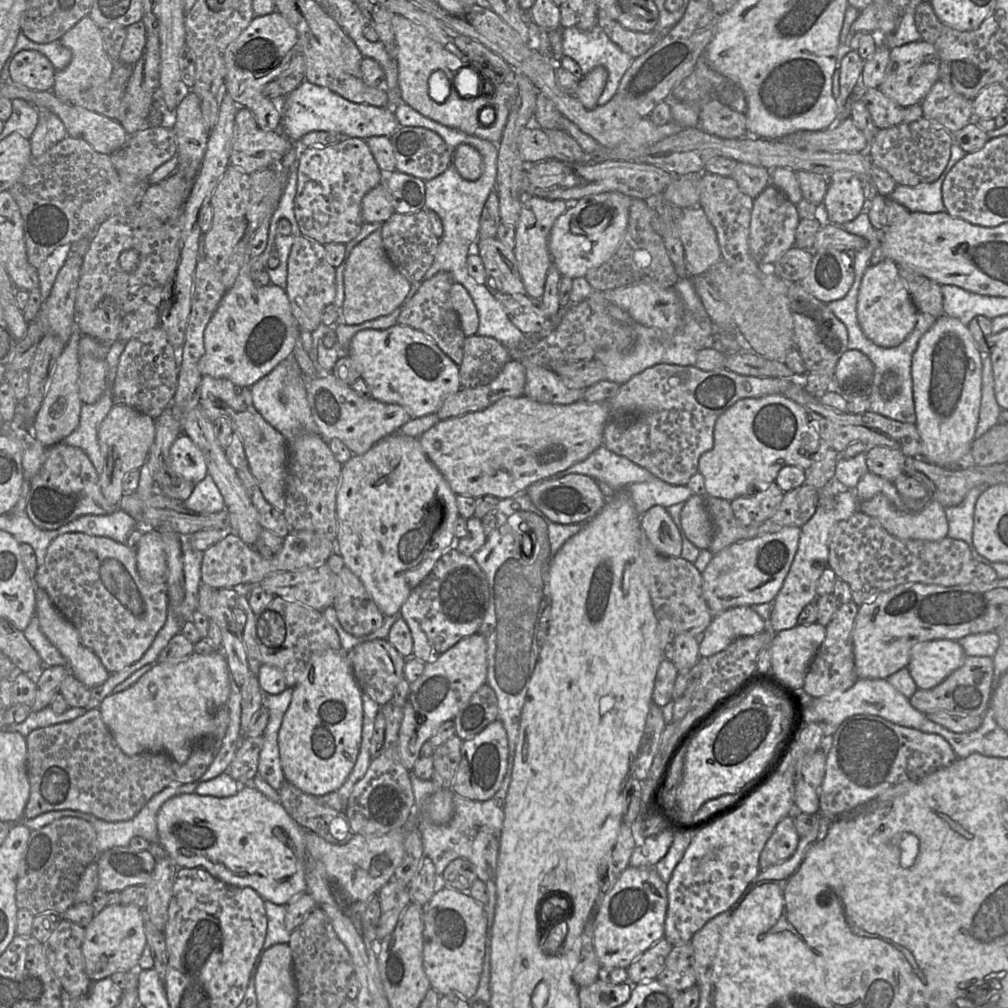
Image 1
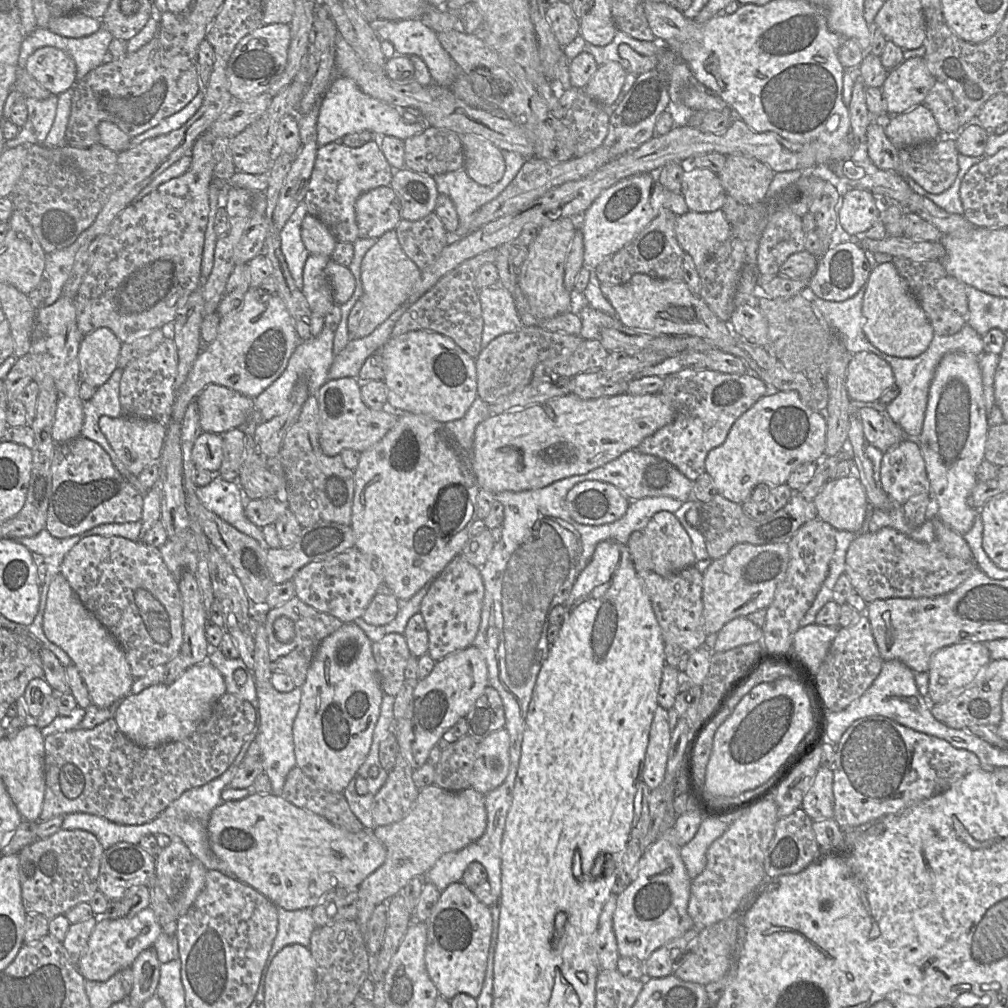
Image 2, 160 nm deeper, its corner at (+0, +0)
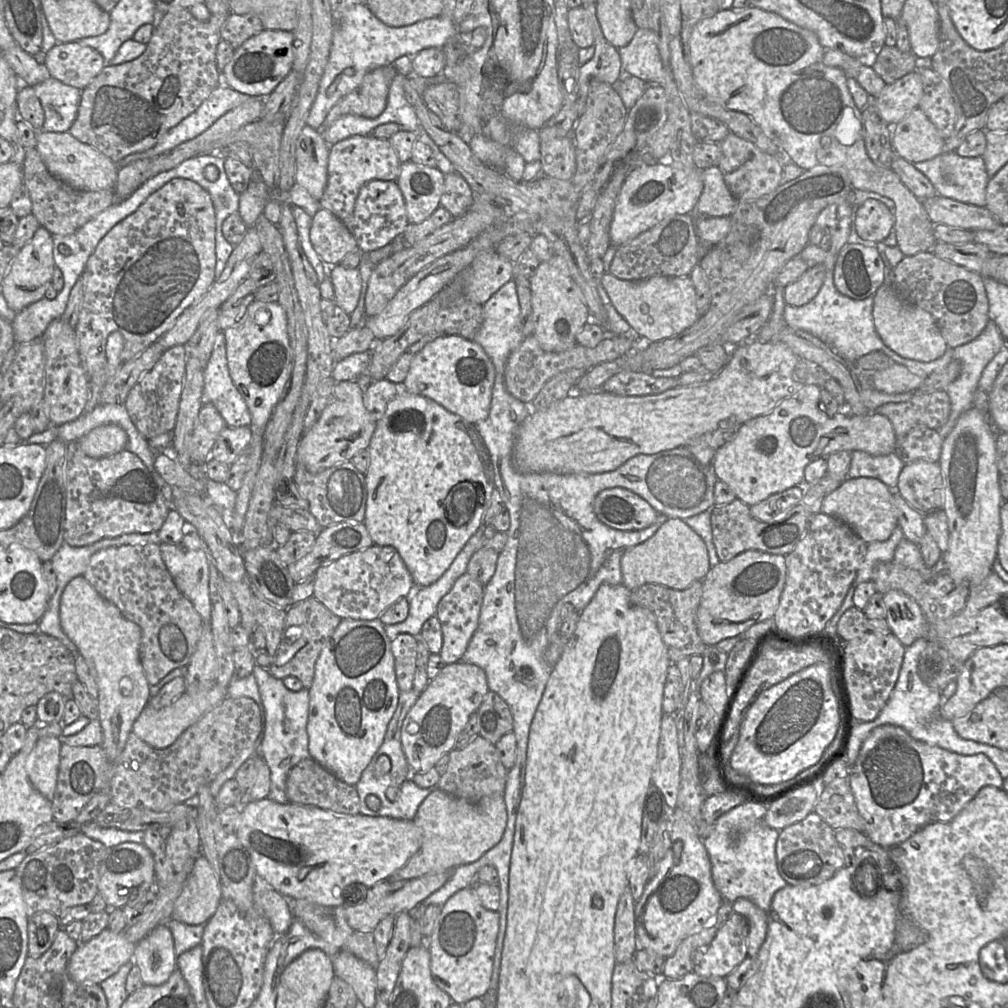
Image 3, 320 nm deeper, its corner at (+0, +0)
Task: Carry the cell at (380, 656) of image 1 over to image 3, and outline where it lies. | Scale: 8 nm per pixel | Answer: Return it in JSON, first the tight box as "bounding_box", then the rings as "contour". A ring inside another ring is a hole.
{"bounding_box":[391,634,417,692],"contour":[[[399,634],[391,641],[396,681],[400,692],[413,688],[416,672],[417,640],[410,634]]]}

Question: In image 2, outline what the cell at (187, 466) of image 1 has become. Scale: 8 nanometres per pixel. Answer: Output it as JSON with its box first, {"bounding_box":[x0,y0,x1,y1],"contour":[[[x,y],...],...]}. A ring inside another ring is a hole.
{"bounding_box":[192,432,223,473],"contour":[[[202,432],[192,447],[196,469],[218,473],[223,459],[223,440],[220,434]]]}

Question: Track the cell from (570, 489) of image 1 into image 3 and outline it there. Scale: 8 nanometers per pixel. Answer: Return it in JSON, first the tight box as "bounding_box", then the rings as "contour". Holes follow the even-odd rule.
{"bounding_box":[593,488,659,531],"contour":[[[625,488],[602,490],[594,499],[593,510],[604,525],[623,531],[647,528],[659,513],[642,497]]]}

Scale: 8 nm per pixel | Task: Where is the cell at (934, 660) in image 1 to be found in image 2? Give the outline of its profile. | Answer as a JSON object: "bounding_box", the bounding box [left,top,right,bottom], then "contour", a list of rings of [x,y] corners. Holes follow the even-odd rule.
{"bounding_box":[928,642,991,703],"contour":[[[962,642],[935,652],[928,668],[928,701],[940,703],[970,684],[991,661],[982,643]]]}

